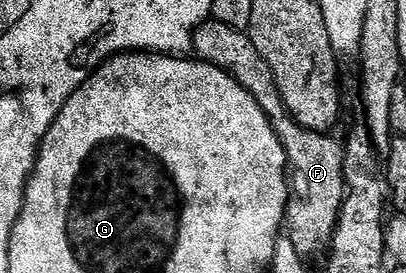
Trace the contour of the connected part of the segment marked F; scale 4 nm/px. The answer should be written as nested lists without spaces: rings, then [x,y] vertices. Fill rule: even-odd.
[[[210,18],[193,31],[193,52],[196,59],[205,60],[235,78],[235,82],[239,82],[239,86],[259,102],[285,151],[289,182],[289,201],[285,207],[288,223],[305,223],[309,231],[305,236],[307,243],[321,244],[324,240],[326,243],[337,227],[337,214],[345,197],[345,150],[342,141],[332,140],[332,135],[323,132],[309,132],[295,122],[279,94],[267,62],[263,62],[263,54],[255,50],[245,32],[223,26],[223,22]]]

